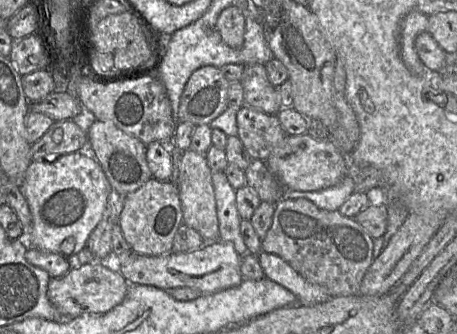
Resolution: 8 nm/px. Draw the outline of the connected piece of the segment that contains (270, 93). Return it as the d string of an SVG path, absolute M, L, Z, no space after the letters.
M244 65L240 83L244 92L244 105L269 115L277 115L281 110L278 90L267 77L265 65Z

